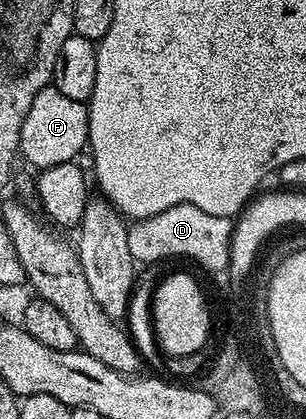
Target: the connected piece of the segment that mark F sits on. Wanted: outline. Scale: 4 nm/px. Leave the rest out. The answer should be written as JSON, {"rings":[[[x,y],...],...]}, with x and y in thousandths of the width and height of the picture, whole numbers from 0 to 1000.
{"rings":[[[173,198],[144,205],[105,236],[105,255],[92,255],[92,274],[65,303],[65,341],[59,353],[69,372],[85,372],[85,384],[98,394],[114,394],[114,406],[176,403],[190,394],[206,394],[225,384],[245,382],[255,363],[284,353],[294,332],[294,263],[271,243],[248,236],[222,236],[176,205]]]}

